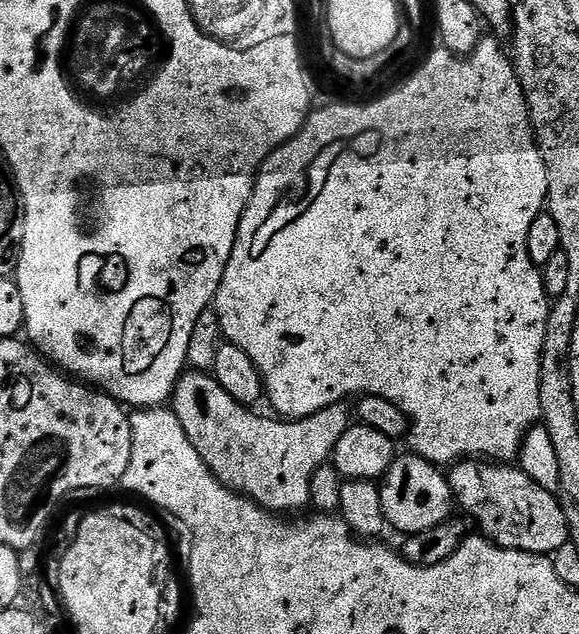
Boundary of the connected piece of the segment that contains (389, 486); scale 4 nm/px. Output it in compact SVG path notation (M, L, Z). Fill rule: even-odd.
M413 451L395 456L388 471L380 478L382 502L387 526L399 529L402 535L423 533L440 523L451 520L456 502L447 474L433 461L426 461Z

